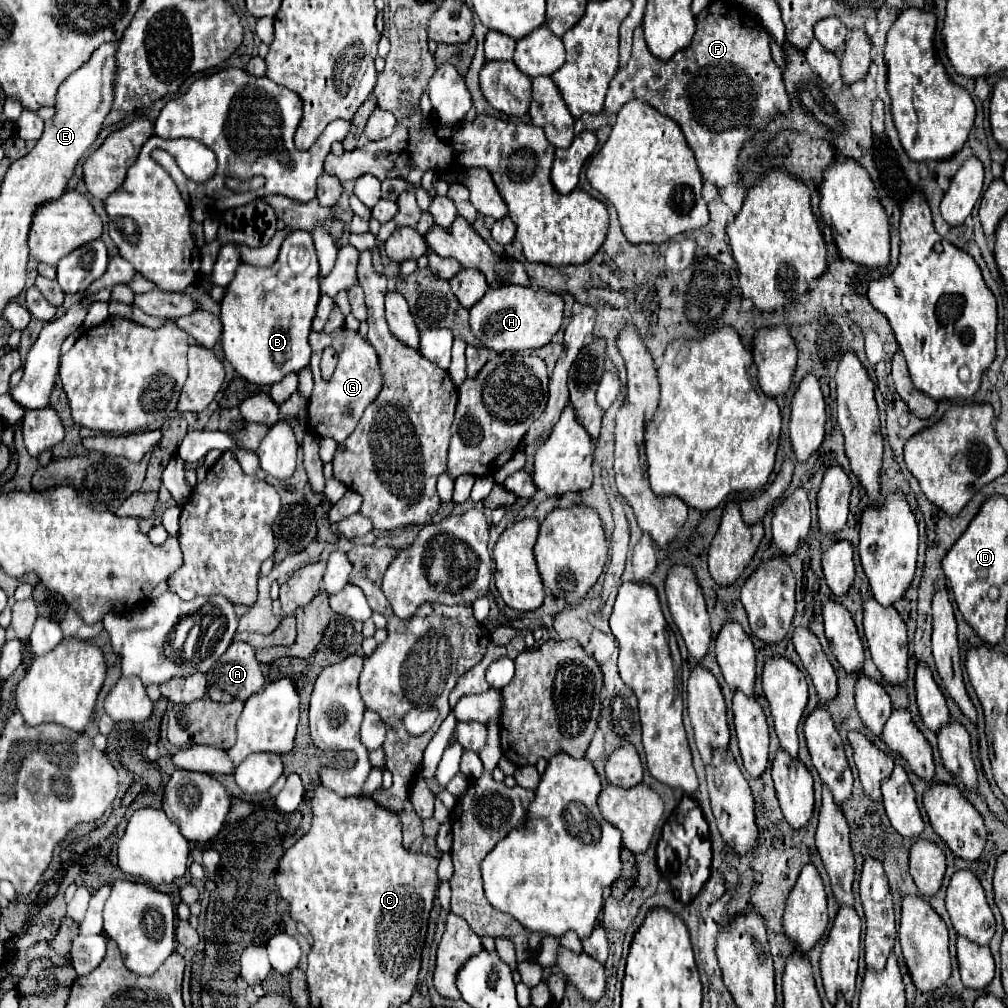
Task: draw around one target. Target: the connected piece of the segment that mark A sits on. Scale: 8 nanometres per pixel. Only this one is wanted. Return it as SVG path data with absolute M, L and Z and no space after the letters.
M245 641L231 643L231 647L223 653L223 659L219 659L219 663L215 663L215 667L211 667L211 671L207 671L209 695L211 695L211 699L221 701L221 703L231 703L235 699L245 701L249 695L263 689L263 685L265 685L265 677L255 659L255 649Z

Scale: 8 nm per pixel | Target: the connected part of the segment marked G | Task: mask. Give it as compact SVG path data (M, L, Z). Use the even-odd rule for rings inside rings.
M339 327L331 333L311 333L309 335L309 345L313 349L313 357L309 363L309 369L313 371L313 393L309 399L309 427L315 435L319 437L331 437L337 443L343 443L351 431L355 431L363 411L367 409L369 403L373 403L379 395L379 391L383 389L383 375L381 375L381 367L379 367L379 357L373 351L371 343L367 339L363 339L357 331L351 331L347 327ZM325 347L333 347L339 355L339 363L337 369L331 377L329 383L325 383L321 379L321 371L319 371L319 359L321 359L321 351ZM347 409L351 409L351 415L347 415Z

